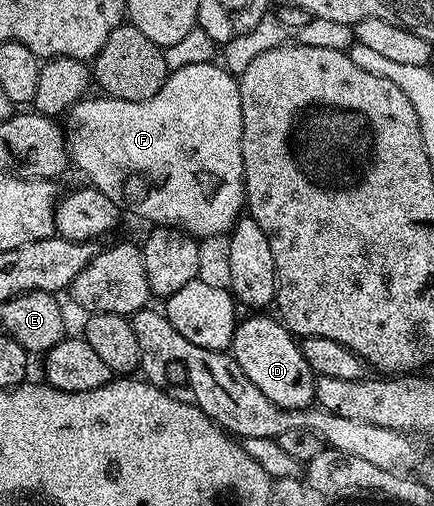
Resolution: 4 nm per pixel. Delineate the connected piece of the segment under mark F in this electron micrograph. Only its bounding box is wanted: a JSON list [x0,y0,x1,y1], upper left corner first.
[64,63,246,241]

